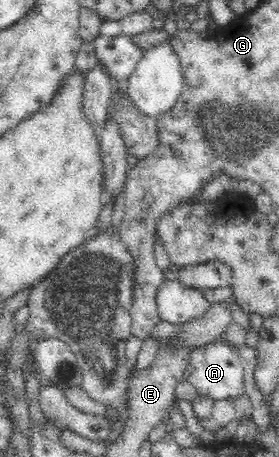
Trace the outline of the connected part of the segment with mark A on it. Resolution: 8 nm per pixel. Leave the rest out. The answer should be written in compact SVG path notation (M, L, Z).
M216 339L212 343L190 349L188 366L184 373L185 381L192 384L199 396L216 400L236 400L245 393L244 369L240 363L236 346Z

